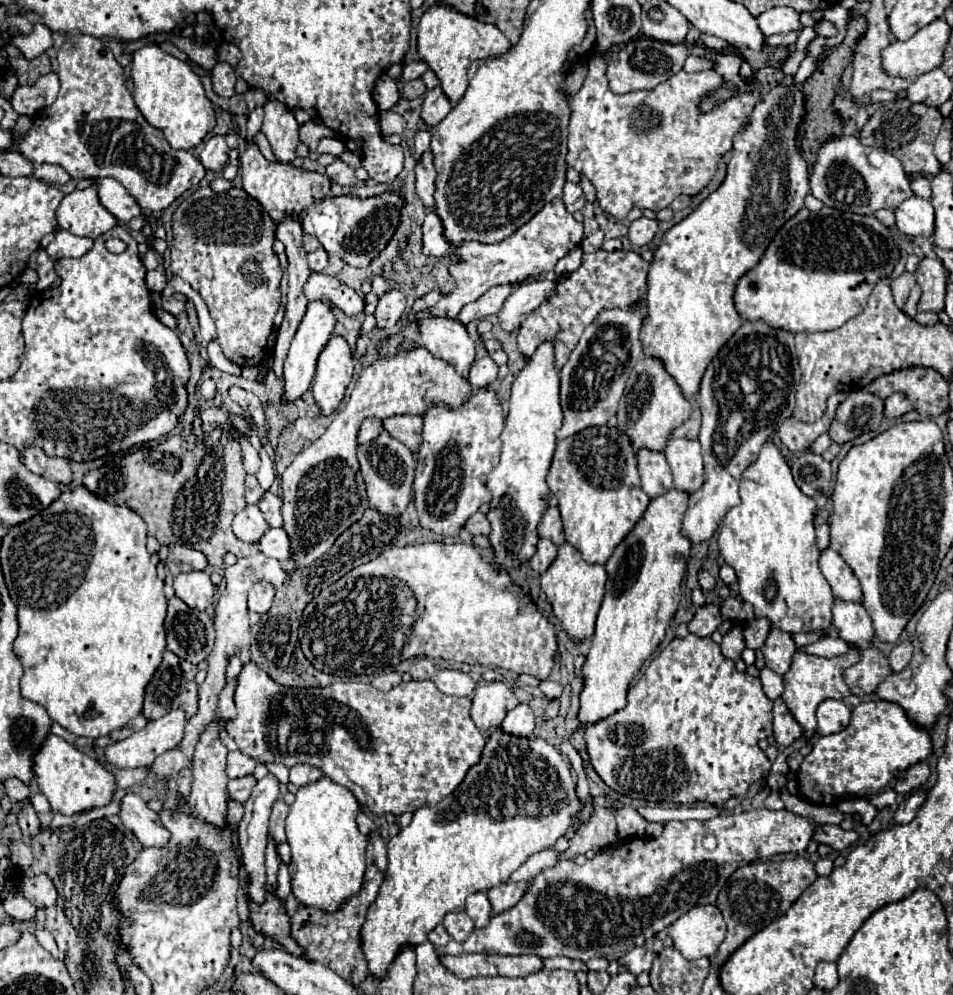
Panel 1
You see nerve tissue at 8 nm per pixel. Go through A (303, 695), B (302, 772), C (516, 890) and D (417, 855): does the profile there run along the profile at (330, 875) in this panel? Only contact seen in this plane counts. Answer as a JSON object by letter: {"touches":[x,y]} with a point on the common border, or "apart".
{"A":{"touches":[345,787]},"B":{"touches":[311,782]},"C":"apart","D":"apart"}

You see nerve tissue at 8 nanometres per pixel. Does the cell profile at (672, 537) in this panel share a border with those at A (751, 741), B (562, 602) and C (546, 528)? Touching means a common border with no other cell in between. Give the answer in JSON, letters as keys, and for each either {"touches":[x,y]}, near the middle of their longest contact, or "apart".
{"A":{"touches":[613,712]},"B":{"touches":[602,599]},"C":"apart"}

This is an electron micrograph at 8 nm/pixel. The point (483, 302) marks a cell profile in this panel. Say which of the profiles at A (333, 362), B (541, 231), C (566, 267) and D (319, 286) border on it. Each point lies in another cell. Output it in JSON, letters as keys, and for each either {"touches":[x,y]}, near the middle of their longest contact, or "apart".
{"A":"apart","B":{"touches":[483,294]},"C":"apart","D":"apart"}

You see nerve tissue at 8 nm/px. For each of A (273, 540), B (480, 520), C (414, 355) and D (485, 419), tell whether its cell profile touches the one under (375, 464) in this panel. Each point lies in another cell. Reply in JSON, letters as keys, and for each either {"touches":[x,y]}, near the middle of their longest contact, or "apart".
{"A":"apart","B":"apart","C":{"touches":[362,476]},"D":{"touches":[413,480]}}

